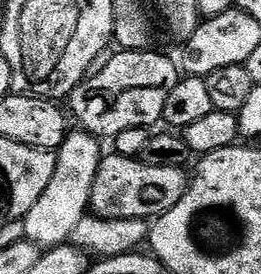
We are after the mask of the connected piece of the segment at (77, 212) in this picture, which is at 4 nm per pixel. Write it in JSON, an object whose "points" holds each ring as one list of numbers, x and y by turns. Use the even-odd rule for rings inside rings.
{"points":[[85,131,77,132,71,132,67,136,65,143,57,150,57,167,52,175,52,182,48,183,44,195,36,201,35,206,32,207,28,215,23,217,25,238,44,249,53,248,56,245,67,242,71,231,75,229,76,224,80,223,80,219,87,216,89,210,92,183,95,182,96,171,99,169,102,157,102,151,100,151,101,142,97,138,94,138,91,133]]}

